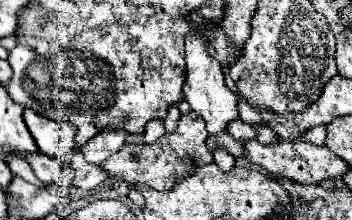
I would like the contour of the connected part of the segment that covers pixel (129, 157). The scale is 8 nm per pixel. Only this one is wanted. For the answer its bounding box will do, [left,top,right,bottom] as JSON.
[100,111,212,191]

